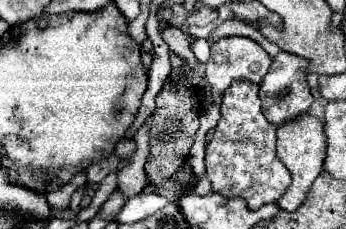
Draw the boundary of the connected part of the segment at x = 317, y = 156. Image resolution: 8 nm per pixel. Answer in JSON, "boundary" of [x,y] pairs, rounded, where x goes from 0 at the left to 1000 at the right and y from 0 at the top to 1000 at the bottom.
{"boundary":[[[870,498],[870,507],[835,524],[829,541],[806,550],[806,568],[801,568],[801,681],[829,725],[829,742],[841,751],[841,777],[847,777],[841,821],[829,821],[824,856],[812,856],[812,873],[801,882],[801,900],[812,900],[818,917],[853,926],[882,882],[899,803],[928,760],[934,716],[939,716],[939,611],[945,611],[939,541],[934,541],[934,524],[922,524],[905,498]]]}

